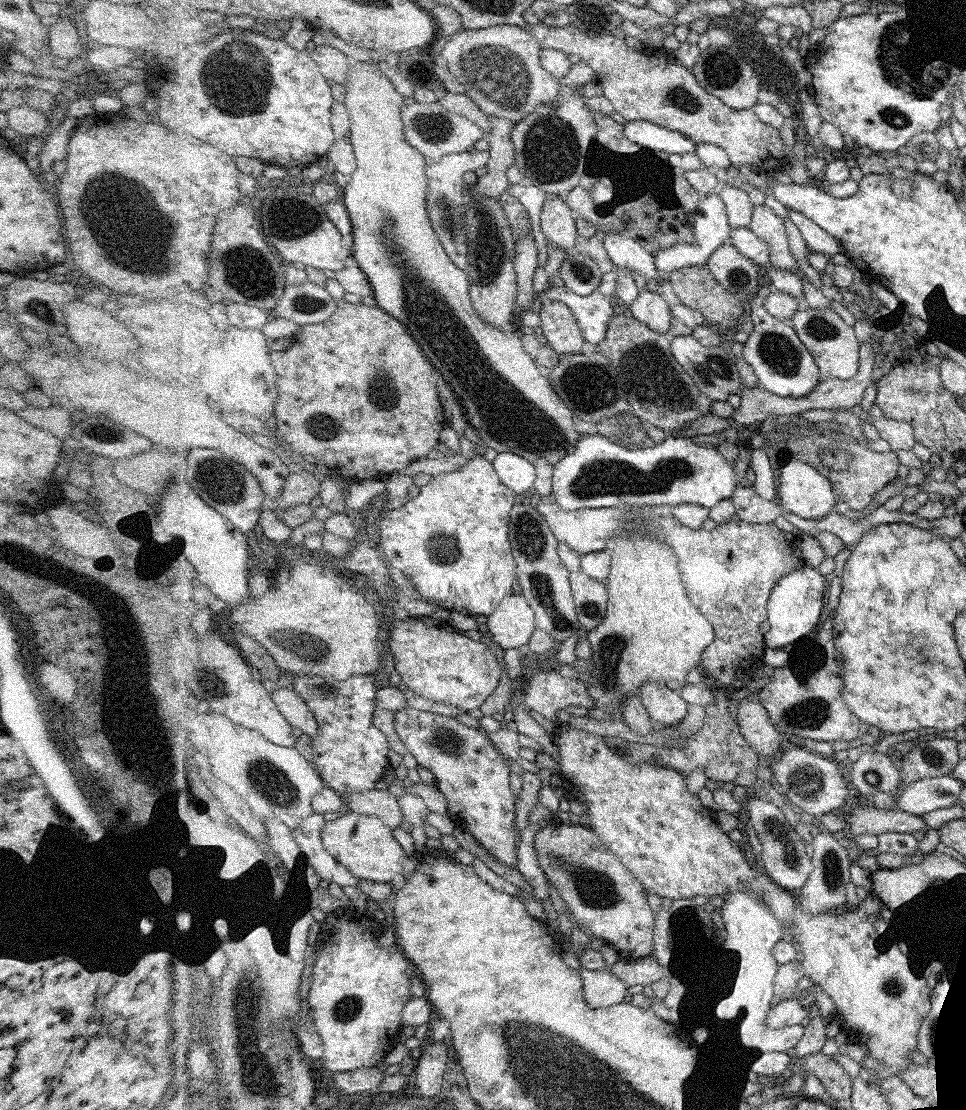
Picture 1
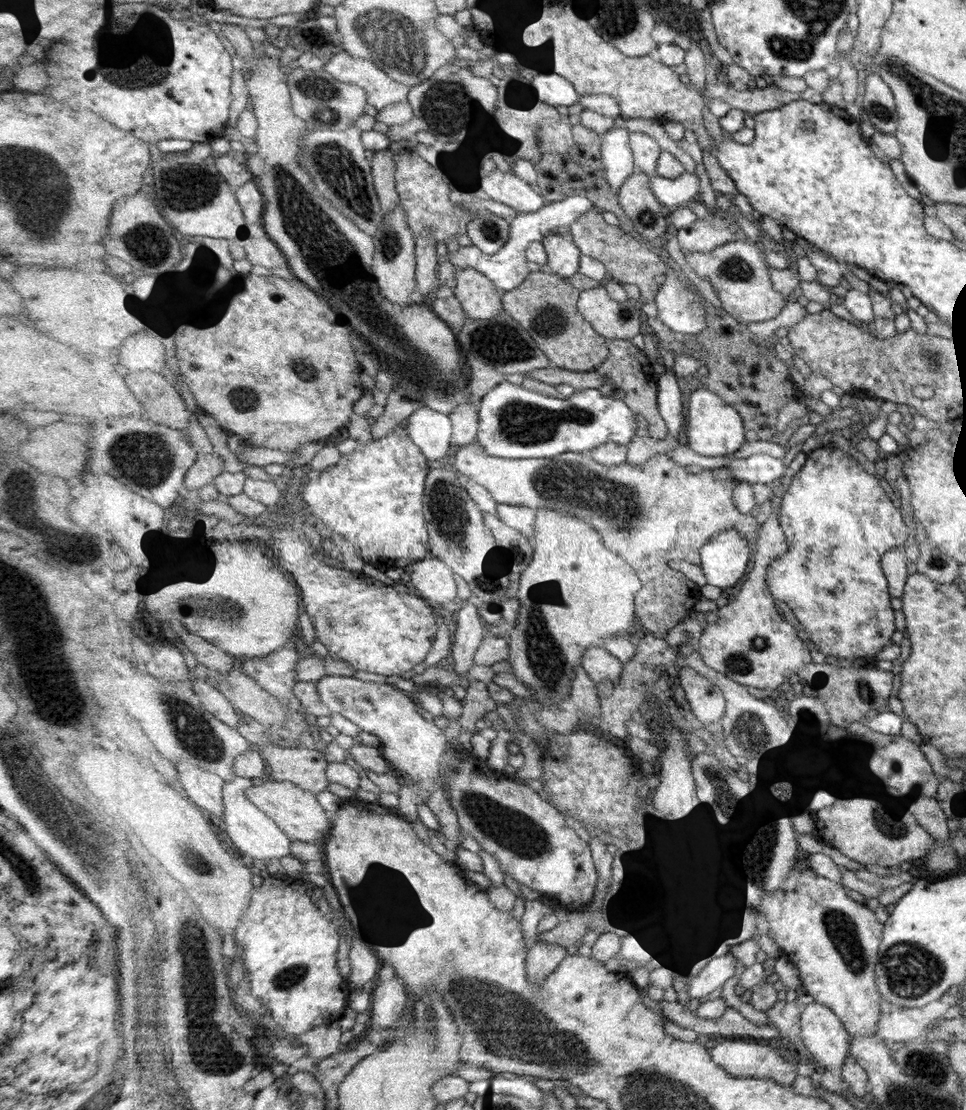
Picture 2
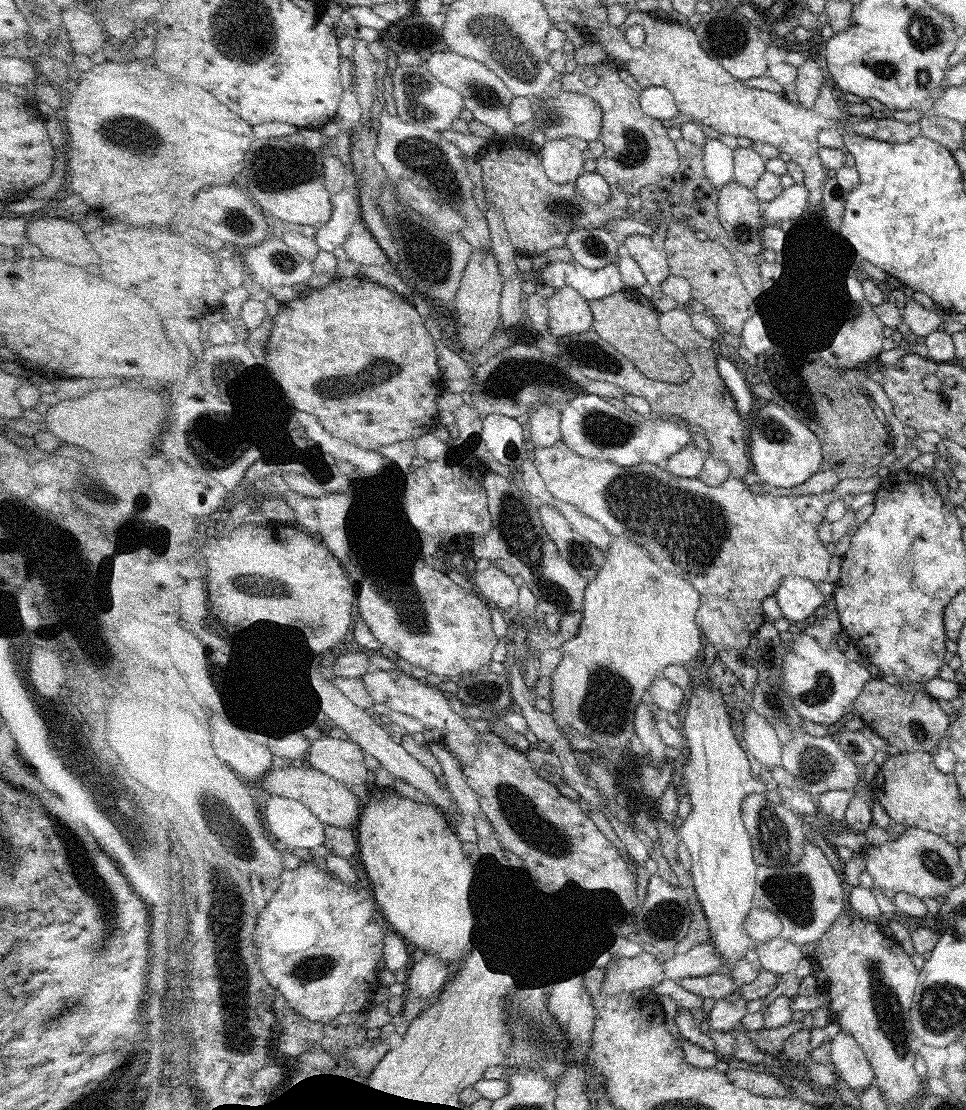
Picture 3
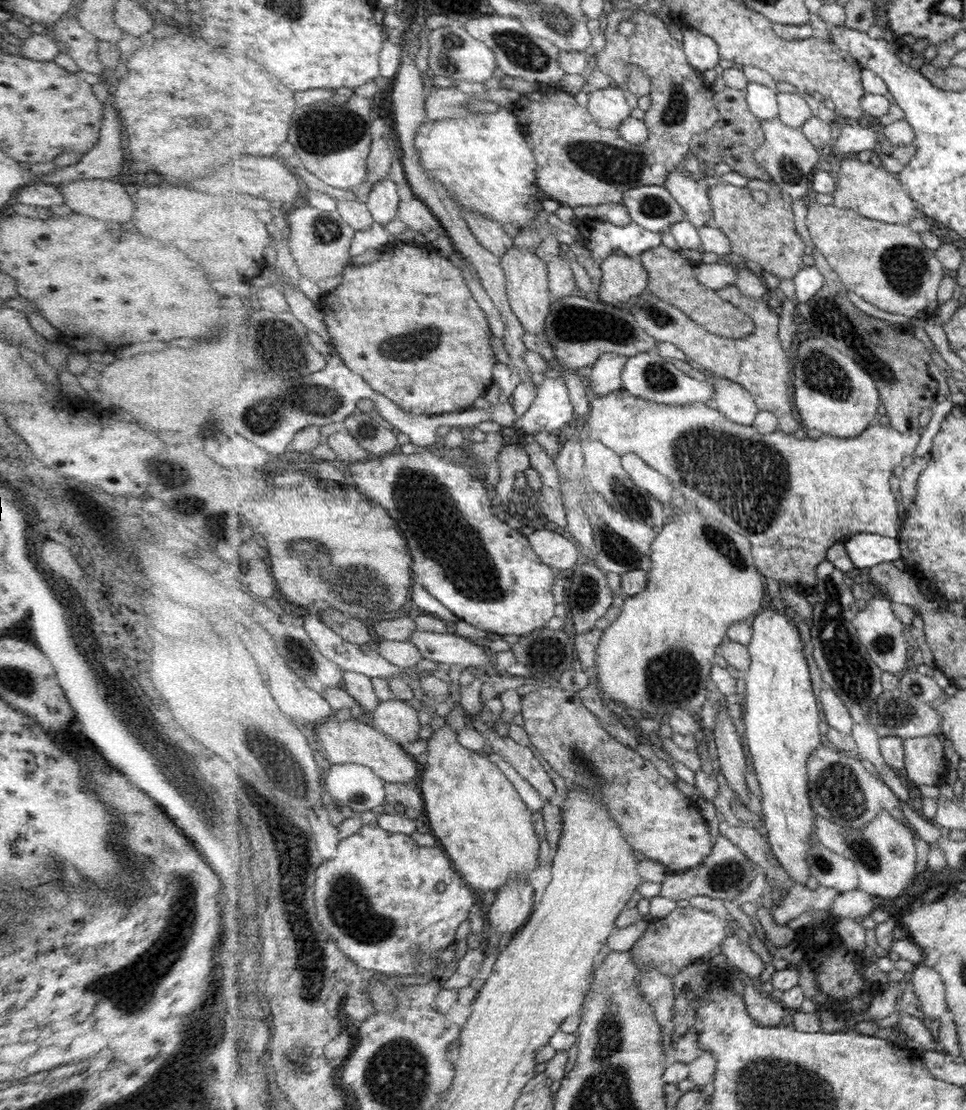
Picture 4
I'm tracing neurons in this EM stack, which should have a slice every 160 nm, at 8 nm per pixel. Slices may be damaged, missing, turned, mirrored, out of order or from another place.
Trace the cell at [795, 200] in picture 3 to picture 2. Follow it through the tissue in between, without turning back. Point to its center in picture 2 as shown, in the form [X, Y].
[672, 192]

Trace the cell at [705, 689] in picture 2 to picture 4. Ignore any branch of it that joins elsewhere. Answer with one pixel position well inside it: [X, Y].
[839, 716]

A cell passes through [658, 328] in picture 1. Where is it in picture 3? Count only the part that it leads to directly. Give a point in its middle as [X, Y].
[647, 253]

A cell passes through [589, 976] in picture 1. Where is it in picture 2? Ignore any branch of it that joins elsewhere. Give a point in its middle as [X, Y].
[544, 960]

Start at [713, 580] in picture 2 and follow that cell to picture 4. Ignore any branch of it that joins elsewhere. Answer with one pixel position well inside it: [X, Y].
[867, 551]

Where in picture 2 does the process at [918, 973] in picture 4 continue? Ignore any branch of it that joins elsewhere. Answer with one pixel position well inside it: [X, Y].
[826, 1034]

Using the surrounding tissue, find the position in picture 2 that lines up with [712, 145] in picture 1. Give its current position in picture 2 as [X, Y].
[613, 93]

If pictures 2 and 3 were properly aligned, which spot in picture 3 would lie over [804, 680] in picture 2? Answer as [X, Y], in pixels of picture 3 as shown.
[859, 715]

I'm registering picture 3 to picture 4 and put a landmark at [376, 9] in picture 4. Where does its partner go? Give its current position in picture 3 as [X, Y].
[331, 48]

